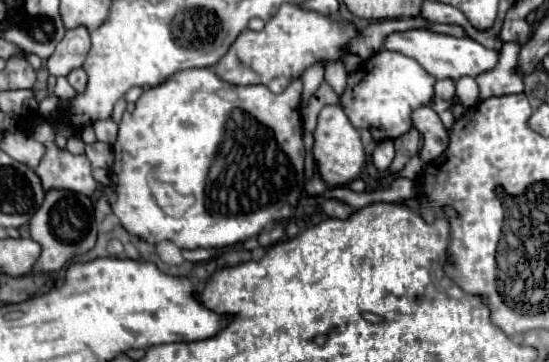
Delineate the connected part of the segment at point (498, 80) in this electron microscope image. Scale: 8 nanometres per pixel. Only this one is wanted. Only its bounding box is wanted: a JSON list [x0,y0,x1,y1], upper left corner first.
[476,43,524,101]

